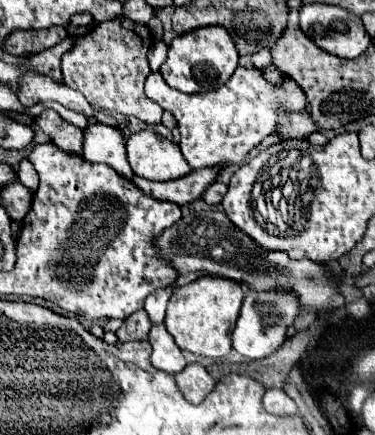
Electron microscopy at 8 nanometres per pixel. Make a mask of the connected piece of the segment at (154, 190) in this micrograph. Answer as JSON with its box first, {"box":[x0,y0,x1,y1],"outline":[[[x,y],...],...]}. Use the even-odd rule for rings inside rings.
{"box":[133,166,221,206],"outline":[[[211,166],[205,170],[193,170],[181,180],[167,180],[167,182],[153,182],[135,176],[133,184],[137,184],[145,194],[157,198],[157,200],[169,200],[179,206],[185,206],[197,198],[203,196],[203,192],[217,182],[221,172],[221,166]]]}

